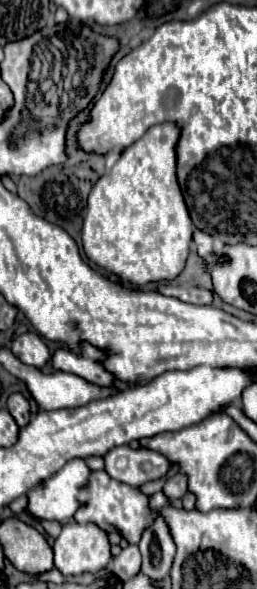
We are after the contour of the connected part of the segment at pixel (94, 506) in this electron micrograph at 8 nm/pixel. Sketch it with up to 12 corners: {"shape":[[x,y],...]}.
{"shape":[[92,471],[78,523],[138,543],[156,517],[136,487]]}

